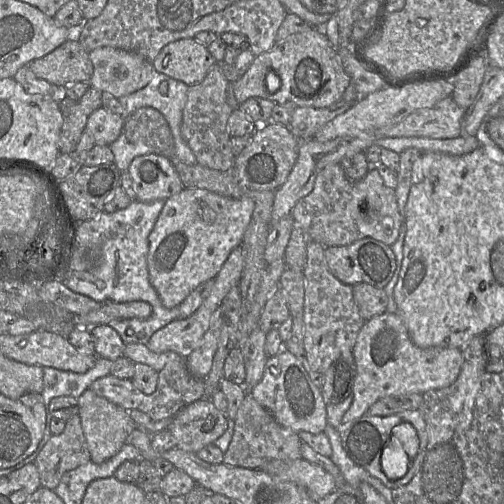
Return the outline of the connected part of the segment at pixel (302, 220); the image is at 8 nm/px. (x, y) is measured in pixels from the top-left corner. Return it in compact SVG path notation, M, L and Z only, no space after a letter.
M331 164L321 170L315 180L313 190L300 199L290 213L294 226L306 233L308 241L314 241L322 246L346 246L363 238L373 238L387 246L392 246L399 235L403 217L398 209L395 190L384 185L376 169L370 170L359 182L349 182L339 164Z

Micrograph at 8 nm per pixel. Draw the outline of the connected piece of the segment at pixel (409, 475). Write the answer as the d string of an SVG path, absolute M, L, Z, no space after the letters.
M418 409L406 410L386 417L364 415L346 425L340 424L339 428L337 429L342 445L350 459L355 464L364 468L371 476L379 479L389 489L404 486L414 477L414 459L410 462L407 473L398 480L393 481L388 479L381 469L382 449L392 436L392 429L401 423L410 423L415 428L419 438L418 451L424 451L428 443L428 432L427 425Z

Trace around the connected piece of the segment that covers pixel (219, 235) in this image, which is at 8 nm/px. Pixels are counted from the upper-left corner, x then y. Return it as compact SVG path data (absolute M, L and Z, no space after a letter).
M184 188L165 200L148 241L147 267L149 280L166 308L179 306L200 284L213 279L233 249L240 246L255 203L249 197L230 198L206 189Z

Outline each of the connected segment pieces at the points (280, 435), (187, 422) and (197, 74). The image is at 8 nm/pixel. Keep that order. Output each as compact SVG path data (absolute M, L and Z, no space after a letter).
M250 394L244 397L233 421L233 437L223 459L226 465L259 470L269 460L302 459L298 434L279 424Z
M202 398L182 408L173 418L168 430L176 439L176 448L197 453L209 444L213 444L220 438L228 426L228 418L225 413L219 411L210 398Z
M182 38L165 45L152 61L153 68L188 86L200 83L217 63L207 47L194 38Z

